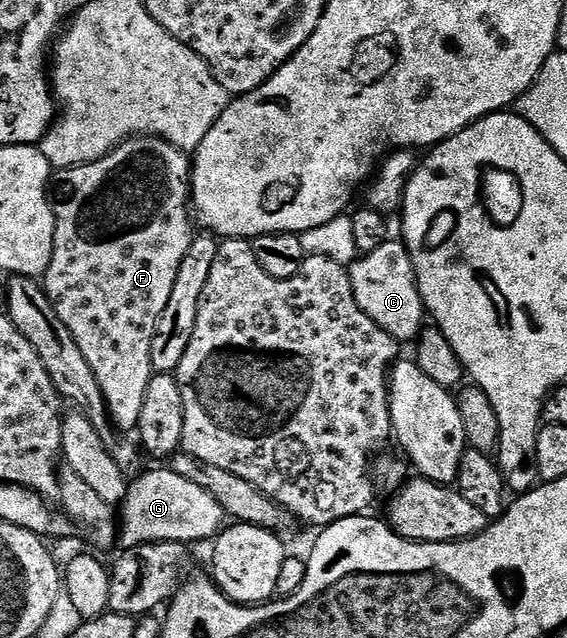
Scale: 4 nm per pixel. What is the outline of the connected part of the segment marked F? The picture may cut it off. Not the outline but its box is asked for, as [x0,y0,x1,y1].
[43,135,195,432]

